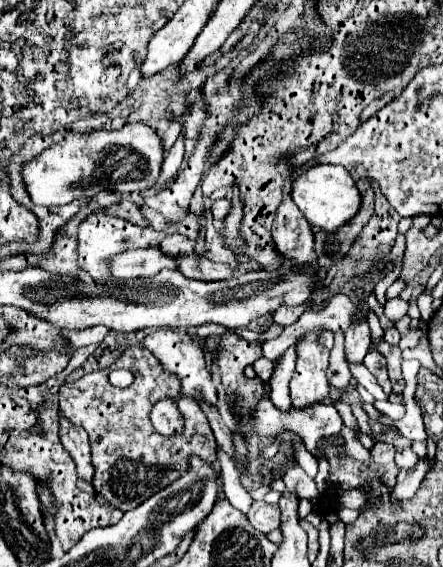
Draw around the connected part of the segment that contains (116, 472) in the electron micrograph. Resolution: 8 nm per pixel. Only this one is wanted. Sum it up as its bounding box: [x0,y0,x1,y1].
[60,347,216,511]

